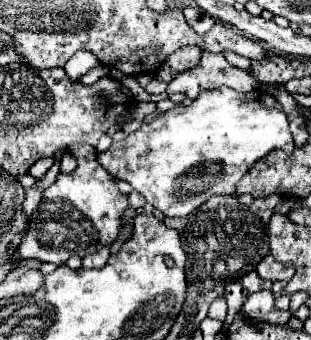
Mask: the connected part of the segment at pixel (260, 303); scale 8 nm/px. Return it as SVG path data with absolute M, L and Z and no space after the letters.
M257 291L247 295L243 307L239 309L247 319L255 319L255 323L287 323L291 313L289 311L279 311L273 305L273 293L271 291Z

